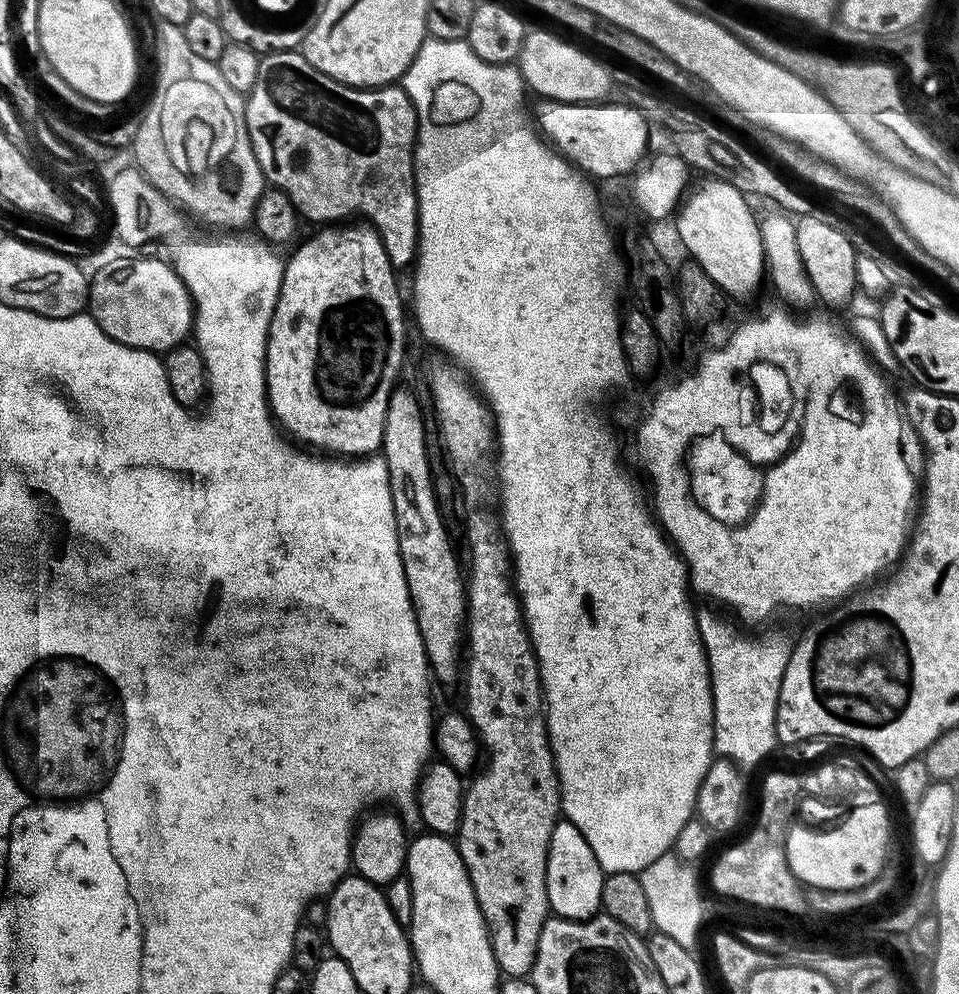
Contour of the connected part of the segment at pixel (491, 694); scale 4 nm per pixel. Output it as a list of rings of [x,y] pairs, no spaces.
[[[472,512],[464,520],[464,536],[468,539],[468,564],[466,560],[466,591],[468,593],[468,618],[466,621],[466,667],[462,672],[462,685],[464,696],[468,699],[466,715],[472,722],[475,735],[479,743],[488,751],[488,765],[479,769],[480,777],[473,784],[467,785],[464,794],[464,809],[460,811],[458,827],[460,827],[460,840],[458,851],[462,862],[468,871],[472,889],[480,912],[484,915],[484,925],[488,927],[488,937],[492,943],[492,953],[496,965],[501,973],[508,978],[524,978],[529,975],[536,961],[538,938],[542,934],[542,926],[550,919],[548,895],[546,894],[546,862],[548,861],[548,847],[550,838],[554,834],[554,826],[562,816],[562,797],[560,795],[560,779],[556,773],[556,759],[552,756],[552,744],[548,741],[548,718],[546,715],[546,701],[540,687],[540,663],[532,649],[532,640],[528,636],[528,628],[524,624],[524,612],[520,608],[520,597],[514,591],[514,573],[512,570],[512,557],[502,539],[502,529],[497,517],[488,512]]]

